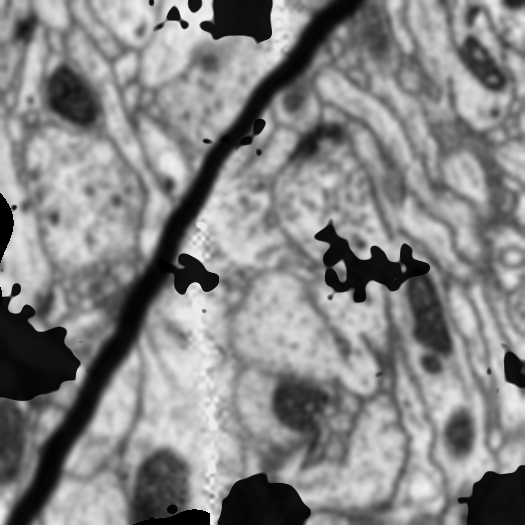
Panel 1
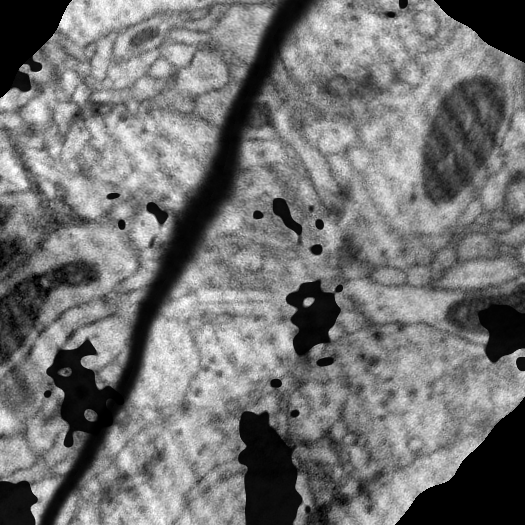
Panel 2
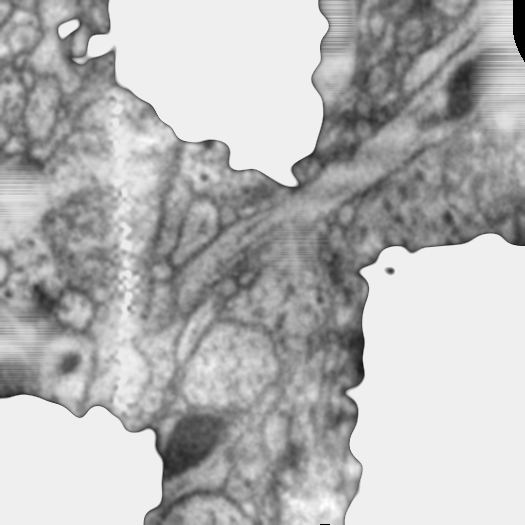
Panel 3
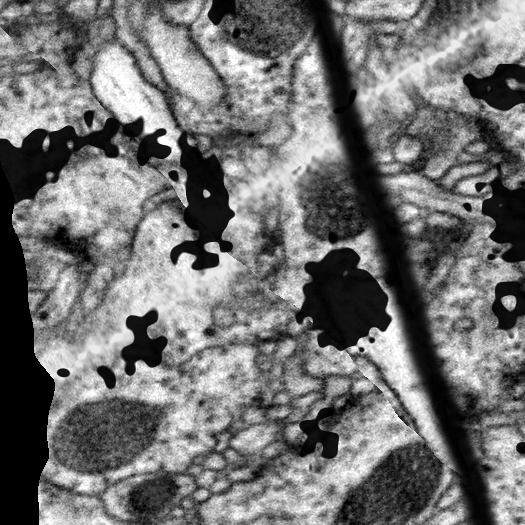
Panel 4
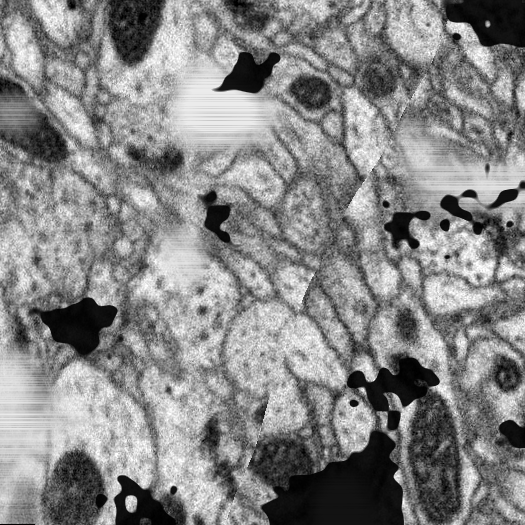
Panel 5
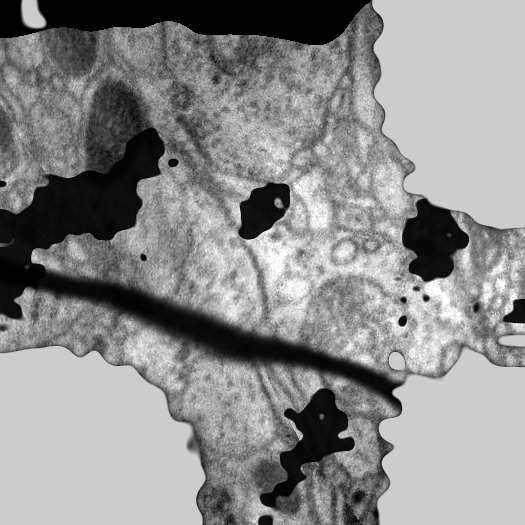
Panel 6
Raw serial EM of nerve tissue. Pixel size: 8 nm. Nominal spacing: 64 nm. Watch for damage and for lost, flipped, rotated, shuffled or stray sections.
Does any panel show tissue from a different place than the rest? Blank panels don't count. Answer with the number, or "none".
4

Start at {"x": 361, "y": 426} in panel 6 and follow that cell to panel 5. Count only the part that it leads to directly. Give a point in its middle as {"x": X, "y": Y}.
{"x": 355, "y": 428}

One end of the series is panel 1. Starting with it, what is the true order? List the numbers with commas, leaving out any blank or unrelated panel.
1, 5, 2, 3, 6

